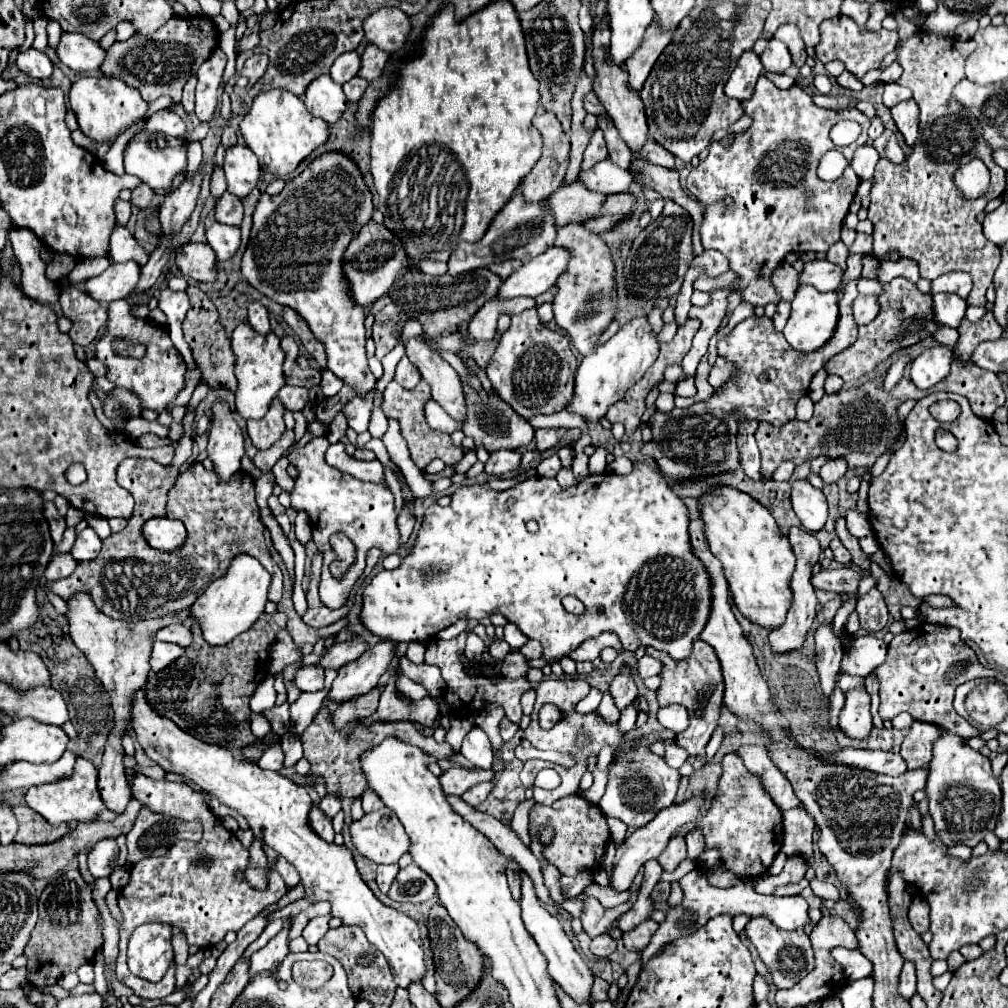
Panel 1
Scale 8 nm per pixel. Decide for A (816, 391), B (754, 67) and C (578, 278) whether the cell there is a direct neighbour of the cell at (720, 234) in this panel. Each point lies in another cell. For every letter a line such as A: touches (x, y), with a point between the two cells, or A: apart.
A: apart
B: touches (753, 89)
C: apart

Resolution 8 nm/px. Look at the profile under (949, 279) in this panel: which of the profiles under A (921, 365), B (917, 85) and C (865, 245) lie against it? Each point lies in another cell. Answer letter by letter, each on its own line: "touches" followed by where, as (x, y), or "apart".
A: apart
B: touches (961, 271)
C: apart

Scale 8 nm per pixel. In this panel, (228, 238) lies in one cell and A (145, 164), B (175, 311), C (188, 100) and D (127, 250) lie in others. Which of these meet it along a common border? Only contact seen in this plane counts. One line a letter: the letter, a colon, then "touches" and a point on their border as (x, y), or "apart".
A: apart
B: apart
C: apart
D: apart

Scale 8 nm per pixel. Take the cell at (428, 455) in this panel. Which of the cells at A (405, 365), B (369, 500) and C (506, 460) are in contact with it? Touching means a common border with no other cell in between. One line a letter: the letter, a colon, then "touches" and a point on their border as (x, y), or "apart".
A: touches (403, 386)
B: apart
C: apart

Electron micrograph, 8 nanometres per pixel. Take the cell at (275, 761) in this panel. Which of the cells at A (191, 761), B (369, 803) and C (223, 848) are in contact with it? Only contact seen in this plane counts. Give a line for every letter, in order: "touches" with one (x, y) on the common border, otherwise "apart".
A: touches (265, 768)
B: apart
C: apart

